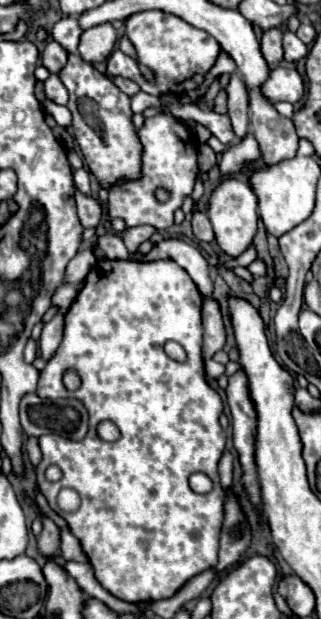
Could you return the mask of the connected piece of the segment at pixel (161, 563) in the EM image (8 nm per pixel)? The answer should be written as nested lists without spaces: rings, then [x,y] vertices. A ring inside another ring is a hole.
[[[102,260],[102,262],[96,262],[94,268],[90,270],[90,274],[86,276],[86,284],[84,288],[78,292],[76,300],[72,302],[72,306],[68,308],[66,312],[66,324],[64,324],[64,340],[58,348],[58,352],[48,360],[46,368],[40,372],[40,380],[38,380],[38,390],[36,394],[42,399],[57,400],[62,398],[76,398],[86,406],[88,414],[90,414],[90,430],[88,430],[88,436],[80,442],[72,442],[70,438],[64,438],[60,434],[45,434],[38,438],[40,442],[40,448],[42,448],[42,462],[38,464],[36,468],[36,478],[38,478],[38,486],[42,490],[42,494],[46,496],[48,504],[52,506],[54,512],[58,512],[70,526],[70,532],[80,540],[80,546],[84,550],[84,554],[88,556],[88,562],[92,564],[94,568],[94,576],[96,580],[110,592],[114,594],[116,598],[124,600],[124,602],[156,602],[156,600],[164,600],[164,598],[170,598],[174,596],[192,576],[208,570],[208,568],[214,568],[216,566],[216,560],[218,560],[218,534],[220,534],[220,526],[222,526],[222,520],[224,520],[224,490],[220,486],[220,476],[218,476],[218,460],[224,452],[224,444],[226,444],[226,434],[218,422],[224,406],[222,406],[222,400],[218,396],[218,392],[214,388],[210,388],[206,384],[206,378],[204,378],[204,362],[202,362],[202,352],[200,352],[200,346],[202,346],[202,320],[200,320],[200,308],[202,308],[202,294],[198,292],[196,284],[190,280],[190,276],[172,260],[156,260],[156,262],[128,262],[128,260]],[[168,340],[174,340],[178,342],[184,350],[186,350],[186,362],[176,362],[172,358],[166,356],[164,352],[164,344]],[[68,370],[74,370],[78,372],[82,384],[76,388],[76,390],[68,390],[62,382],[64,378],[64,372]],[[102,420],[112,420],[118,428],[120,428],[120,438],[116,442],[104,442],[98,432],[96,432],[96,426],[102,422]],[[48,466],[58,466],[62,470],[62,478],[58,482],[48,482],[46,476],[44,476],[44,470]],[[194,472],[204,472],[206,476],[210,476],[210,480],[214,482],[214,488],[212,492],[208,494],[196,494],[190,490],[188,486],[188,476],[194,474]],[[62,488],[74,488],[78,494],[80,494],[80,508],[76,512],[62,512],[58,508],[58,492]]]

